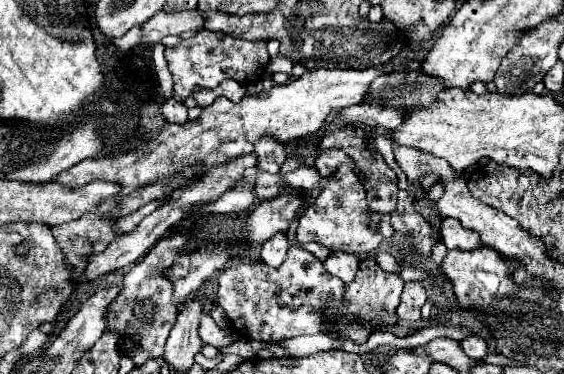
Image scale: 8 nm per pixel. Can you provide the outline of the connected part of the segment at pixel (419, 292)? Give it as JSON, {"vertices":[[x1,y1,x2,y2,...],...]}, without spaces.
{"vertices":[[419,281,405,283,401,303,397,307,399,319,407,321,407,323,417,323,421,319,421,307,425,305,425,301,427,301,427,295]]}

